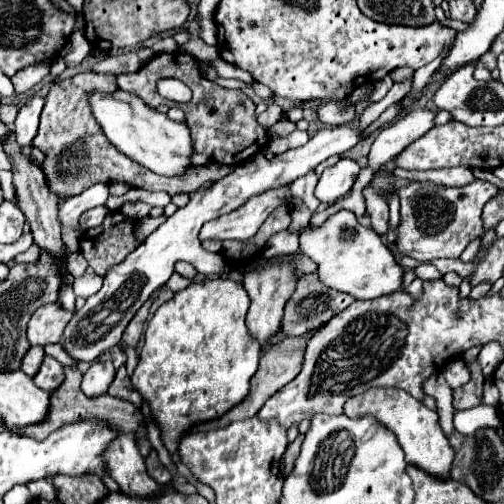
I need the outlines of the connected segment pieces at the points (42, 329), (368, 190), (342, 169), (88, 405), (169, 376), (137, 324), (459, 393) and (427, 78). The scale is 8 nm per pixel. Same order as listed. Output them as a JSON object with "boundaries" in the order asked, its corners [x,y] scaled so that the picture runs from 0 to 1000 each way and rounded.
{"boundaries":[[[[91,603],[75,611],[56,639],[56,679],[67,687],[91,687],[99,679],[119,679],[131,643],[143,623],[131,619],[119,603]]],[[[742,341],[738,357],[718,377],[726,397],[726,421],[738,433],[738,452],[750,464],[770,460],[770,393],[790,385],[782,369],[782,345],[778,341]]],[[[679,310],[663,329],[647,333],[639,341],[631,369],[627,369],[627,393],[639,405],[663,405],[679,389],[687,389],[687,381],[702,365],[710,341],[714,341],[714,329],[698,313]]],[[[127,726],[127,758],[99,778],[99,810],[95,821],[83,837],[52,845],[52,849],[36,849],[36,861],[44,865],[60,865],[71,873],[87,873],[95,869],[95,861],[119,853],[123,845],[135,845],[143,837],[206,837],[210,845],[234,853],[234,857],[266,857],[274,849],[274,837],[282,837],[282,821],[270,817],[270,810],[258,798],[242,798],[218,782],[198,782],[194,790],[175,790],[159,778],[159,734],[151,726]]],[[[425,552],[349,579],[294,639],[278,718],[258,758],[298,806],[337,901],[353,893],[357,873],[381,845],[437,829],[496,778],[496,750],[512,734],[516,687],[496,671],[484,643],[492,603],[480,563]]],[[[294,595],[294,599],[270,619],[270,627],[258,635],[258,643],[250,647],[250,655],[246,655],[246,663],[242,663],[242,683],[246,683],[246,687],[258,687],[258,690],[270,690],[270,687],[274,687],[274,675],[278,675],[278,667],[282,667],[282,643],[286,643],[286,635],[290,635],[290,627],[294,627],[298,603],[302,603],[302,595]]],[[[937,718],[929,730],[937,738],[937,750],[921,766],[913,766],[905,774],[905,786],[901,786],[901,810],[909,810],[909,813],[925,813],[925,810],[948,806],[952,802],[952,786],[956,786],[960,746],[956,746],[956,734],[952,734],[948,718]]],[[[885,91],[877,107],[857,121],[853,127],[829,137],[821,145],[817,173],[808,190],[817,188],[821,183],[835,179],[843,169],[855,161],[857,147],[871,135],[875,123],[885,115],[895,91]]]]}

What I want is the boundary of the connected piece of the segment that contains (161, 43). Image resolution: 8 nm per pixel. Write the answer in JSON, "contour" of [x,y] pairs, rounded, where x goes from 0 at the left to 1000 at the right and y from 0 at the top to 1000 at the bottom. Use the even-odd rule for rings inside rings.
{"contour":[[[329,73],[312,81],[304,89],[302,97],[310,107],[319,107],[351,103],[355,99],[355,93],[357,91],[347,83],[347,79],[341,73]]]}

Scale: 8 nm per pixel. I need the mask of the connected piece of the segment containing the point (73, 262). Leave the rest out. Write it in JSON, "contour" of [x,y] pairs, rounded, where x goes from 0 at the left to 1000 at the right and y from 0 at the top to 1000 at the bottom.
{"contour":[[[149,500],[133,510],[133,536],[145,550],[159,550],[169,544],[175,532],[175,520],[161,506],[161,502]]]}

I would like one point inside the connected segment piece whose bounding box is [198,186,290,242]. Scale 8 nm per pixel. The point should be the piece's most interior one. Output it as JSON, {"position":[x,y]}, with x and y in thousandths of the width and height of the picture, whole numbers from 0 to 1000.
{"position":[480,444]}

